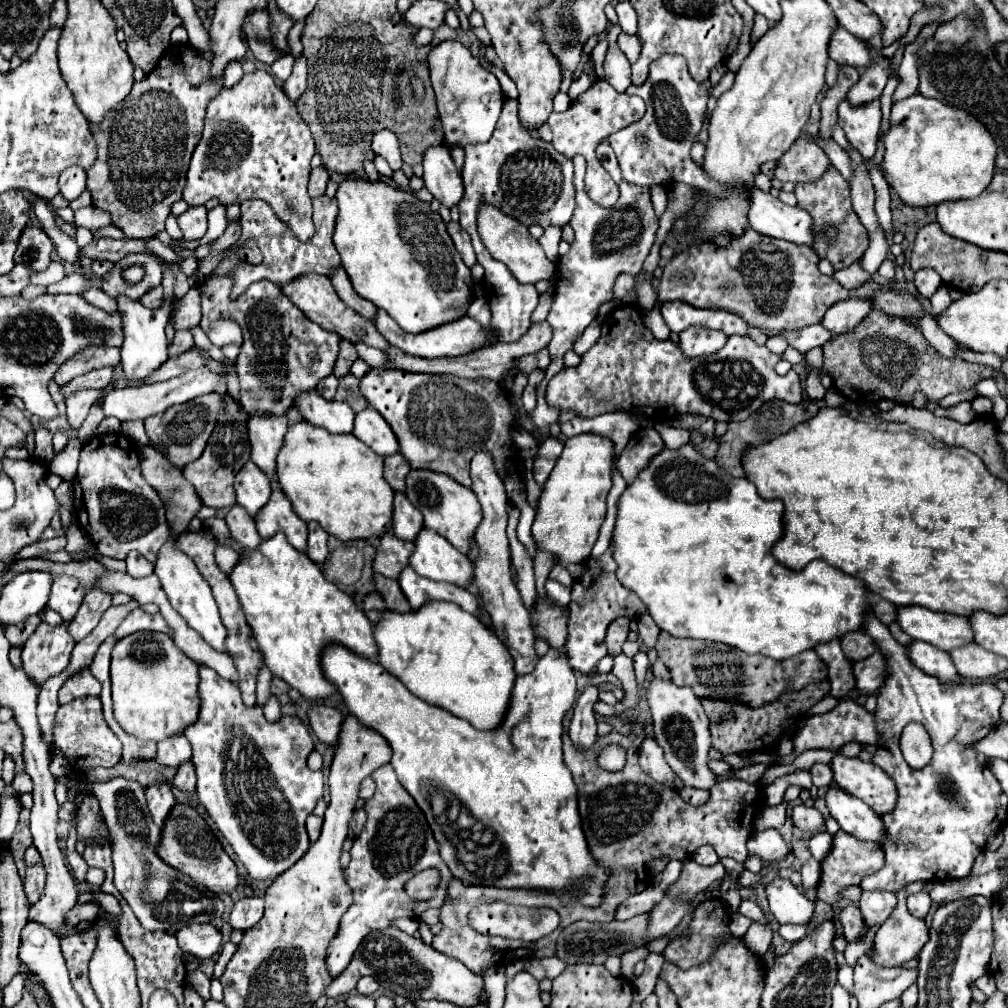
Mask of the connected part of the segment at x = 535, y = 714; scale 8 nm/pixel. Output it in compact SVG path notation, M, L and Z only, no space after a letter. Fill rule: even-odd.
M330 646L322 654L322 668L326 678L338 686L350 714L390 742L394 750L392 766L396 776L426 814L438 842L440 856L454 878L476 886L558 892L562 894L564 906L574 900L590 908L602 904L612 870L604 868L592 854L588 854L588 842L584 840L584 832L580 828L576 784L562 760L562 716L576 700L576 680L568 660L564 660L560 652L548 650L530 674L516 678L508 714L502 726L492 732L480 732L472 728L470 722L426 704L408 692L408 688L378 662L360 658L344 646ZM462 810L476 820L472 830L464 830L458 824ZM488 828L494 830L496 838L492 844L482 846L482 836L472 836L472 832L486 832Z

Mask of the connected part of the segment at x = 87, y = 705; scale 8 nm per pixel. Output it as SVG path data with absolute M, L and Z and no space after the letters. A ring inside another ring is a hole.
M86 696L72 700L66 706L60 706L56 712L54 728L52 728L54 740L52 746L68 760L68 764L76 770L90 770L96 766L112 768L122 758L122 744L116 738L116 734L108 728L102 716L102 704L98 696Z

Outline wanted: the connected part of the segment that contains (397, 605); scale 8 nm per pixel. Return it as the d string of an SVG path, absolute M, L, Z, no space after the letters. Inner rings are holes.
M374 574L374 582L376 582L376 590L384 598L388 610L400 612L400 614L412 612L408 600L406 600L406 596L404 596L404 592L402 592L402 588L400 588L400 584L396 580L390 580L390 578L384 578L380 574Z

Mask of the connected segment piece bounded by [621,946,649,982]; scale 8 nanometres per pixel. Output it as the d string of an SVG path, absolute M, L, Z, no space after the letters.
M644 946L623 953L621 955L622 976L631 982L636 980L637 977L634 975L634 966L637 962L645 960L648 955L649 951Z

